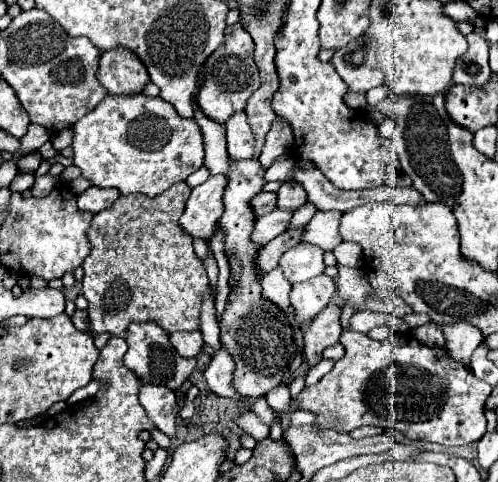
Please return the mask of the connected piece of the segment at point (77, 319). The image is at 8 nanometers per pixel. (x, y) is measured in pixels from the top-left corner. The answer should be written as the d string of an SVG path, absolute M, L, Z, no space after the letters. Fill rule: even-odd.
M76 310L74 316L72 316L72 322L74 322L74 326L76 326L80 332L92 334L90 328L88 328L88 312L86 312L86 310Z

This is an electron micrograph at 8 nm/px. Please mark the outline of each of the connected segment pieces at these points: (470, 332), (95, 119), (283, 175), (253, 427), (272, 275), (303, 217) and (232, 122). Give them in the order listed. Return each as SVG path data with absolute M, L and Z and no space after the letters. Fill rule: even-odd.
M454 322L442 326L446 336L446 352L460 362L464 368L472 368L470 358L476 350L476 346L482 342L482 334L478 328L470 326L468 322Z
M106 96L88 116L74 124L74 164L82 170L82 176L100 188L118 188L120 194L142 192L156 196L168 190L172 184L186 180L204 164L204 142L200 126L194 118L178 116L162 98L136 96Z
M280 156L274 164L272 164L264 175L266 182L272 180L292 180L292 172L294 172L294 160L290 160L288 156Z
M246 412L246 414L242 414L240 418L238 418L238 424L252 436L252 438L256 438L256 442L262 442L262 440L266 440L268 438L268 428L266 428L266 424L254 414L254 412Z
M276 266L272 272L268 272L268 276L262 278L262 294L264 294L264 298L272 300L280 308L290 306L290 302L288 302L290 288L292 288L292 284L288 280L284 280L284 272L280 272L280 266Z
M306 202L302 208L298 208L298 210L294 212L292 222L290 222L290 228L300 228L300 226L308 224L310 218L316 214L316 210L318 210L318 208L316 208L312 202Z
M236 112L236 116L230 116L226 120L226 138L228 138L230 158L234 160L252 158L254 136L246 122L246 112Z

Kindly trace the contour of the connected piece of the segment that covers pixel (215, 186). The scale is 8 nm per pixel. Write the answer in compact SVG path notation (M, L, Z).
M210 176L204 184L192 188L192 194L186 202L186 210L180 218L180 226L192 238L208 240L212 236L212 228L224 212L222 194L228 180L224 176Z

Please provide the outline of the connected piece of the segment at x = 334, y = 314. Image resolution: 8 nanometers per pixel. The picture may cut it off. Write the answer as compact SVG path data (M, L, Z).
M328 304L310 324L308 332L304 334L304 342L306 342L306 360L310 366L316 366L322 360L322 352L328 346L338 344L338 338L342 334L342 326L340 326L340 306L336 304Z

